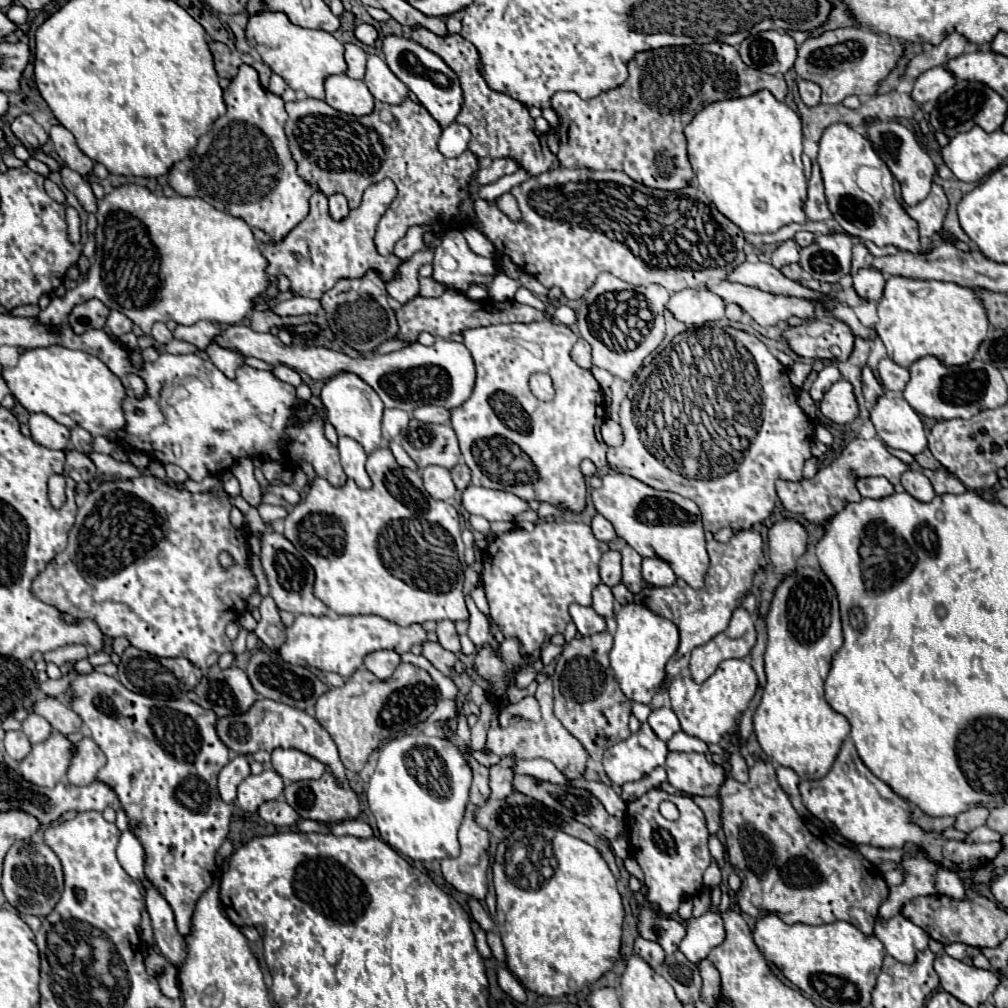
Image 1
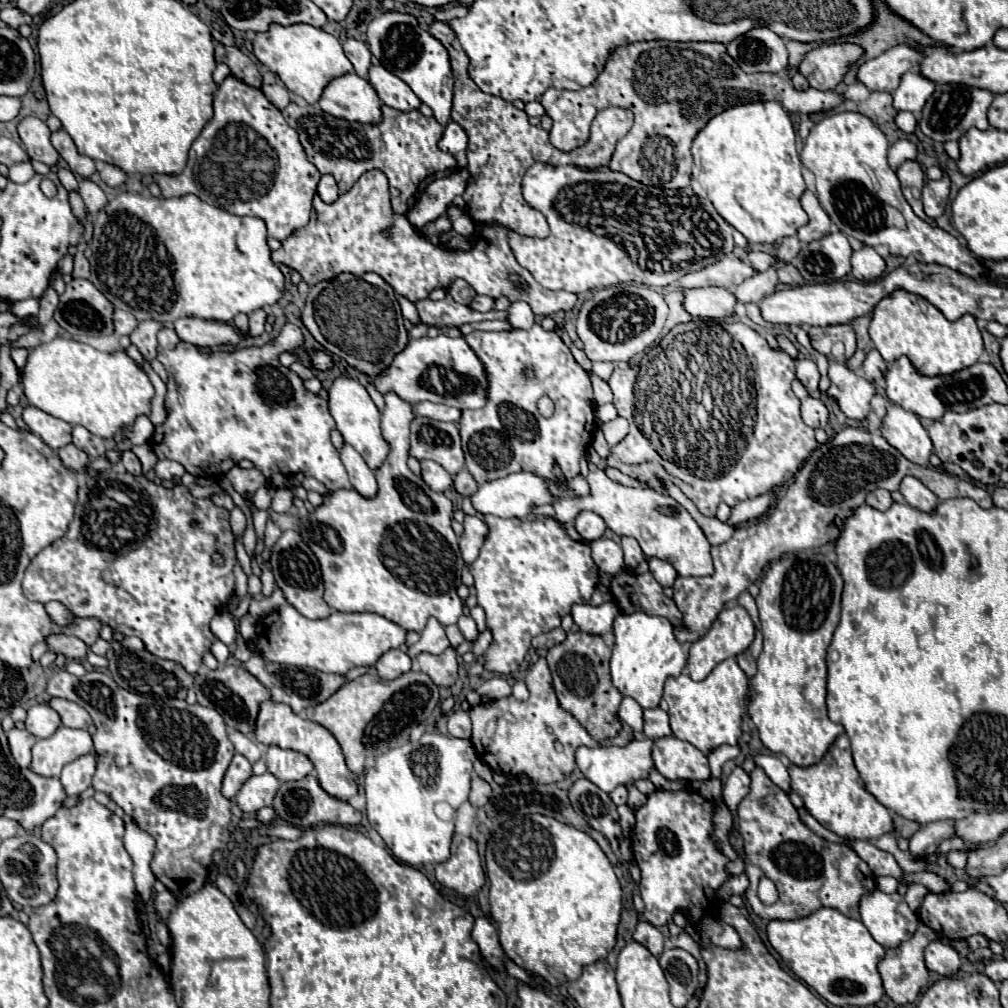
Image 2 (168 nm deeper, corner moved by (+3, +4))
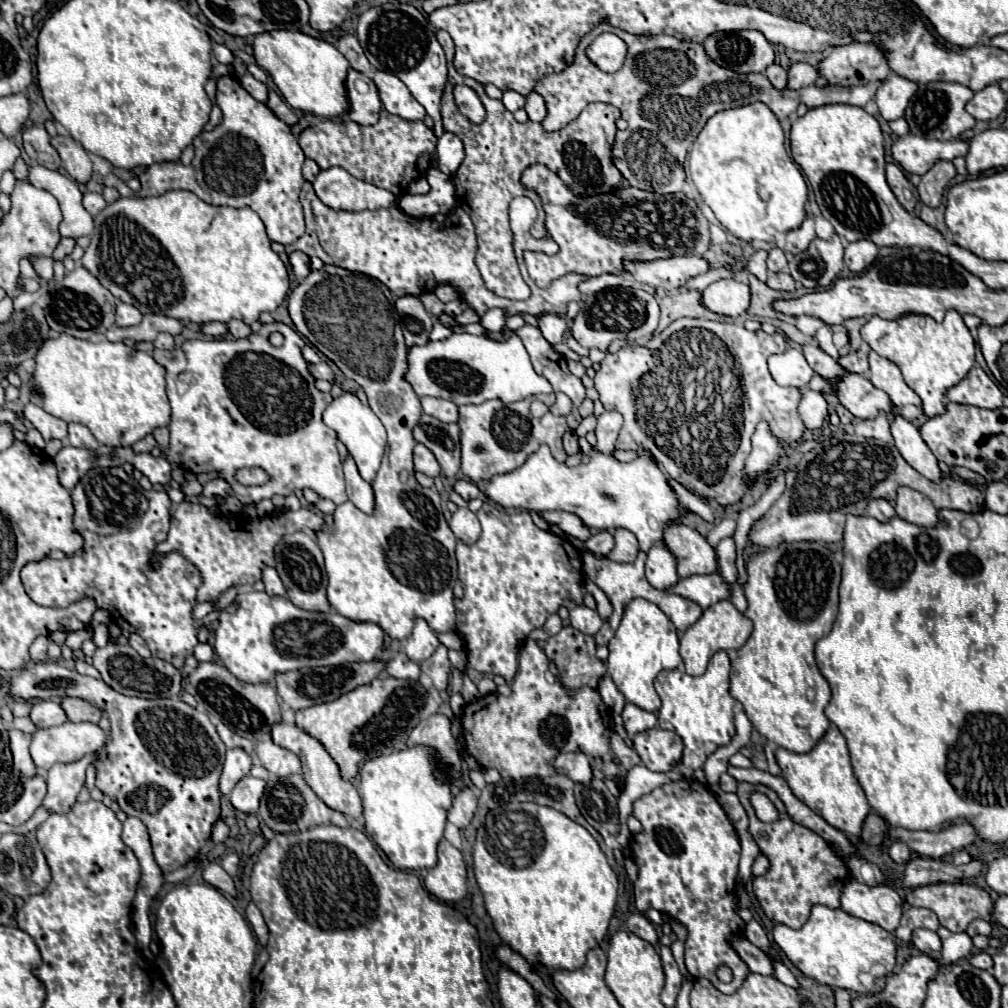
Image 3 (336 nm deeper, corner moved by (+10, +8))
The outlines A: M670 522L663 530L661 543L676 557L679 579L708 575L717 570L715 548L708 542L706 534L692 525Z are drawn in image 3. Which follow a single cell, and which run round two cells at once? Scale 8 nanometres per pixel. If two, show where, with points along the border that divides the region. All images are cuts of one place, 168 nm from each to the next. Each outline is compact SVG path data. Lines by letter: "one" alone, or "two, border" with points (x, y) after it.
A: one

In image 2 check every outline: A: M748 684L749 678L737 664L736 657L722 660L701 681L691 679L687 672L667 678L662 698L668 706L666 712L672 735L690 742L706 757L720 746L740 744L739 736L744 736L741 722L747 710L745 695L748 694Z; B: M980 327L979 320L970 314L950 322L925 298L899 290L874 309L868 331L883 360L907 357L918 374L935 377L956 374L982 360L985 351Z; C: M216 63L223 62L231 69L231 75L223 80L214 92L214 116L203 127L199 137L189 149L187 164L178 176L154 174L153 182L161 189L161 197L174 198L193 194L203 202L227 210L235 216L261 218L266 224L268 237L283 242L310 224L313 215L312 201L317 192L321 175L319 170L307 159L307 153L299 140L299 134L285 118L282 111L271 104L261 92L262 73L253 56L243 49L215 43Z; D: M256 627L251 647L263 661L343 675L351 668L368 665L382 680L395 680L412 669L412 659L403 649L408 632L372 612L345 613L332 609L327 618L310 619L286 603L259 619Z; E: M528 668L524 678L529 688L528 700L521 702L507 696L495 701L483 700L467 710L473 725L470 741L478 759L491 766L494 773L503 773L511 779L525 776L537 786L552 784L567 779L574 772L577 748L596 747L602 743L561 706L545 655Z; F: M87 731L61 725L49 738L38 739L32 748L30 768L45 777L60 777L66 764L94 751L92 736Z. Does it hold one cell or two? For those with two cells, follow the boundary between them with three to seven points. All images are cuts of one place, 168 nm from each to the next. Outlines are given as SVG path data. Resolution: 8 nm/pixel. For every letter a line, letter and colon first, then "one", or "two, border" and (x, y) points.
A: one
B: one
C: two, border (231, 75), (252, 87), (259, 88)
D: two, border (402, 648), (389, 649), (372, 668)
E: one
F: one

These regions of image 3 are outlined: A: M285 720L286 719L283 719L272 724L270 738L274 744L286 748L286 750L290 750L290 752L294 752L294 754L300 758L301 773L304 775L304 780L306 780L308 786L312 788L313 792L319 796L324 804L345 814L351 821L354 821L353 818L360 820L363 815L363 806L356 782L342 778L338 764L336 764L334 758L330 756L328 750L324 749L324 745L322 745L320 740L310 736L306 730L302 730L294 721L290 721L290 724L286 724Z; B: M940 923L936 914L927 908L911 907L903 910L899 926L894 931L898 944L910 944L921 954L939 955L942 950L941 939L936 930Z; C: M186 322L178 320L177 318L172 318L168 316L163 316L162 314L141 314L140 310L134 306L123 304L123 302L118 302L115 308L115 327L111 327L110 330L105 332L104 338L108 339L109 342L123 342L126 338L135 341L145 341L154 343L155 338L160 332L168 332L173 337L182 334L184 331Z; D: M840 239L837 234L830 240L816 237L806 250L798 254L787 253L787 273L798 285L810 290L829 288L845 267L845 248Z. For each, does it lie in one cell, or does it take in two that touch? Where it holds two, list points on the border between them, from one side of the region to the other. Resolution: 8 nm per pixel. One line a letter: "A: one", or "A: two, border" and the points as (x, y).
A: one
B: two, border (935, 931), (918, 927), (911, 934), (911, 940)
C: two, border (143, 315), (136, 325), (115, 327)
D: one

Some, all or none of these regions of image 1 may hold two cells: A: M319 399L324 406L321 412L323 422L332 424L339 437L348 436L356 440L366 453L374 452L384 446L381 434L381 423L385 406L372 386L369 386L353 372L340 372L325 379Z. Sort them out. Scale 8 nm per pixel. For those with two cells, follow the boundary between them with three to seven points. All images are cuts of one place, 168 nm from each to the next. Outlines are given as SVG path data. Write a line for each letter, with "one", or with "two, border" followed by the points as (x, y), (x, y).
A: one

